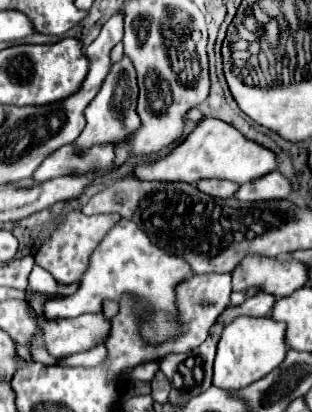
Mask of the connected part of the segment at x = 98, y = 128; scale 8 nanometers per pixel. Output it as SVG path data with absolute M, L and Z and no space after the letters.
M124 54L124 58L120 62L110 64L108 76L104 78L104 84L98 92L98 96L92 100L92 104L88 104L86 108L86 128L82 130L80 138L74 142L76 148L84 148L84 146L92 146L92 144L104 144L104 142L118 142L120 150L116 150L116 162L124 162L124 158L128 158L128 146L124 146L124 138L136 130L136 126L140 126L140 118L136 114L136 100L138 100L138 82L136 82L136 68L132 64L132 60Z

